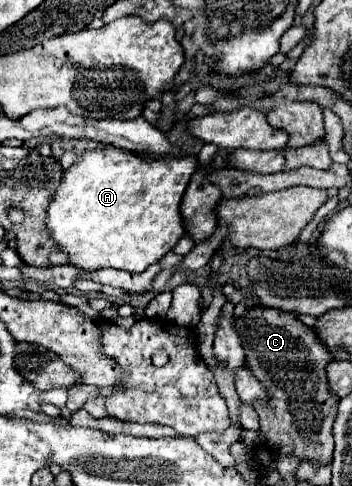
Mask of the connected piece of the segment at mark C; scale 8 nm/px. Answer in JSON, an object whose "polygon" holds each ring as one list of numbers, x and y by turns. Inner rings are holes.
{"polygon":[[252,306,246,310,244,318,234,318,234,330,240,336,240,342,246,352,246,368,252,372,252,376,266,388,268,400,256,400,254,410,260,418,260,436,262,442,272,446,276,452,282,454,294,454,302,460,320,460,322,464,328,464,332,460,334,452,334,438,332,438,332,426,336,418,336,394,330,390,326,366,332,360,332,354,316,332,312,328,306,328,306,324,298,318,298,314,274,310,266,306]]}

